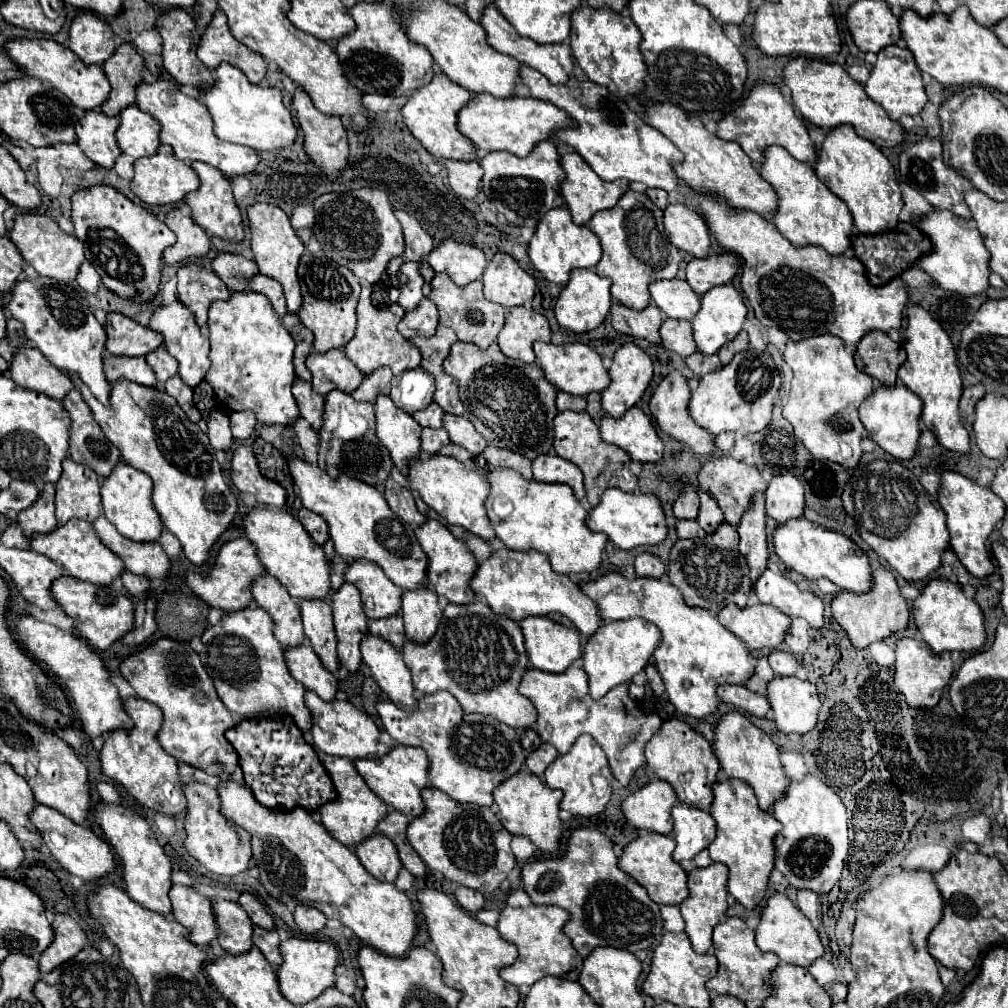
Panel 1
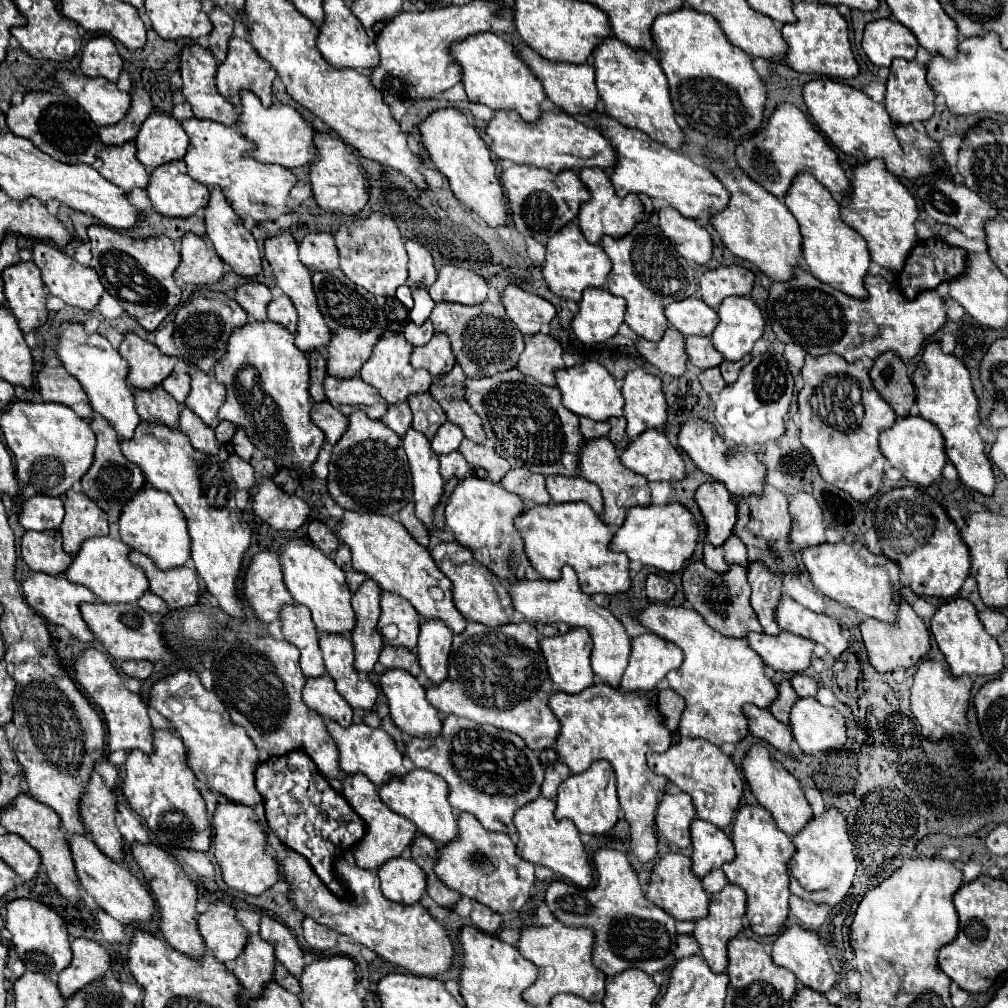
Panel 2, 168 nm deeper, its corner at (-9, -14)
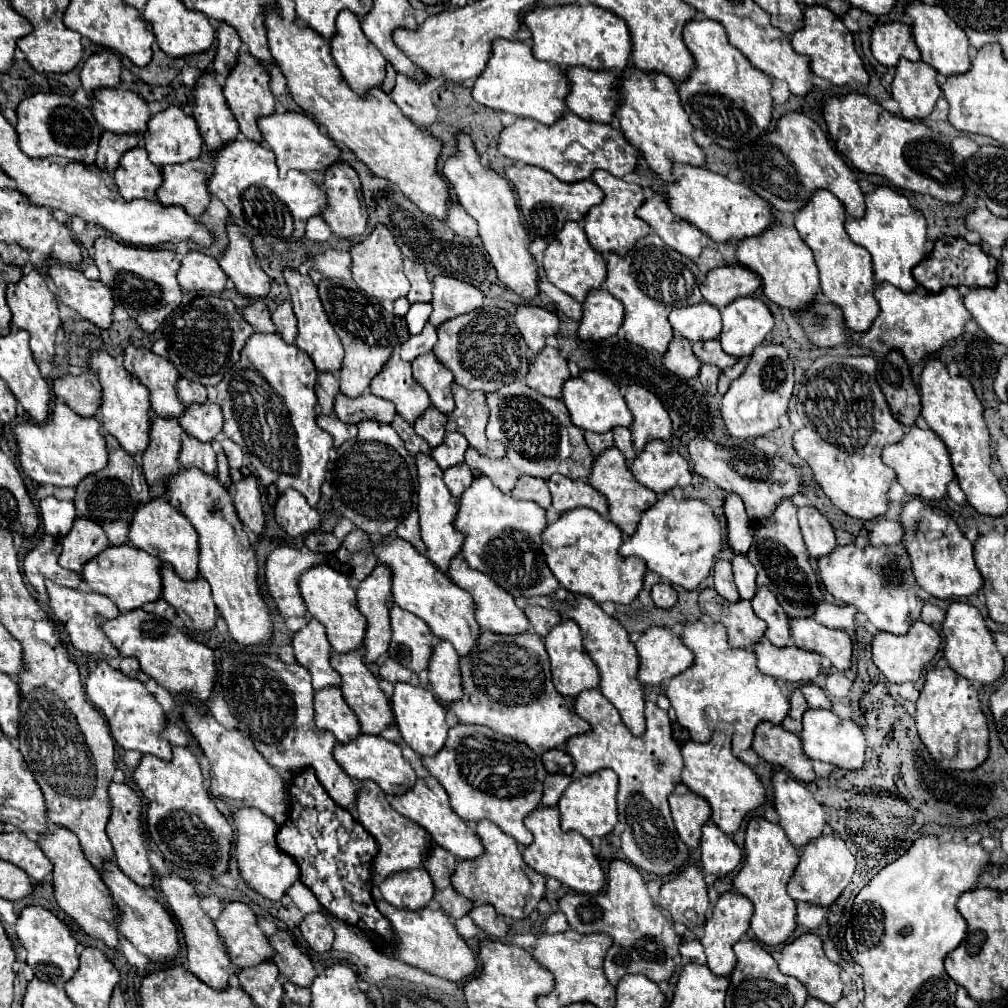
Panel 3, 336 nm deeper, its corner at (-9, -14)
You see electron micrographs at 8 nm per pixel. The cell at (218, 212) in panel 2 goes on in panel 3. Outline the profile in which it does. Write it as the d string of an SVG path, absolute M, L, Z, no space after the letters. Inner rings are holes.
M227 222L229 244L223 250L219 264L223 272L233 280L235 288L243 296L263 298L269 294L269 278L257 262L257 256L251 248L251 240L241 234L235 222Z

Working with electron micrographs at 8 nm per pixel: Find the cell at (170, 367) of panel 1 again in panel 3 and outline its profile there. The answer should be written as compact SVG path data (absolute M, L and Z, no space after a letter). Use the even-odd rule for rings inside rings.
M179 378L177 380L177 396L185 406L189 406L193 402L205 402L207 400L207 390L199 382L193 382L193 380L187 380L187 378Z

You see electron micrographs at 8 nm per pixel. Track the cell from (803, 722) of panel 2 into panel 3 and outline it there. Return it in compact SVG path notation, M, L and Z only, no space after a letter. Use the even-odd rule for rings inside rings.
M807 708L803 714L803 732L801 744L811 760L829 762L847 770L857 770L865 762L865 738L861 728L853 720L843 720L827 708Z

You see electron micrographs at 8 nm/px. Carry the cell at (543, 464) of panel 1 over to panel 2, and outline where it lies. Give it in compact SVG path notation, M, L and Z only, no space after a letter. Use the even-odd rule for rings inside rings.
M547 476L547 492L553 502L587 502L595 514L603 514L601 490L581 476Z

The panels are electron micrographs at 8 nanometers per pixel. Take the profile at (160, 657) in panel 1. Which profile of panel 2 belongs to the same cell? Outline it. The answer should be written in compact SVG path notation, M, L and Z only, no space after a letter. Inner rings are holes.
M179 670L175 676L153 684L149 704L163 714L183 738L183 744L187 746L187 764L197 780L205 782L207 788L211 786L211 790L223 794L231 802L245 806L263 802L263 796L255 788L255 770L261 764L261 758L253 740L241 726L233 724L223 702L215 692L203 688L193 670Z

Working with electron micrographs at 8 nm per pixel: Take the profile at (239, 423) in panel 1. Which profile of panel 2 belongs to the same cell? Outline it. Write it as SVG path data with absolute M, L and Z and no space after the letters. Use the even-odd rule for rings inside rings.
M237 430L237 432L233 434L233 438L231 438L231 448L233 448L233 452L235 452L239 458L243 458L243 460L249 460L251 454L253 454L253 450L255 450L255 446L253 446L251 440L247 438L247 434L241 432L241 430Z

